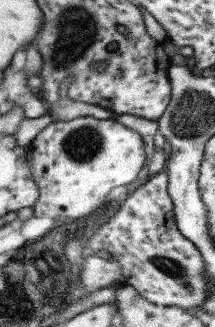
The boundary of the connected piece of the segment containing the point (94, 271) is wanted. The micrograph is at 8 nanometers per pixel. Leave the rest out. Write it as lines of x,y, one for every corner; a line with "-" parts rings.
98,255
87,256
83,261
80,274
80,289
85,289
88,294
100,288
107,288
121,282
123,267
115,257
109,259

